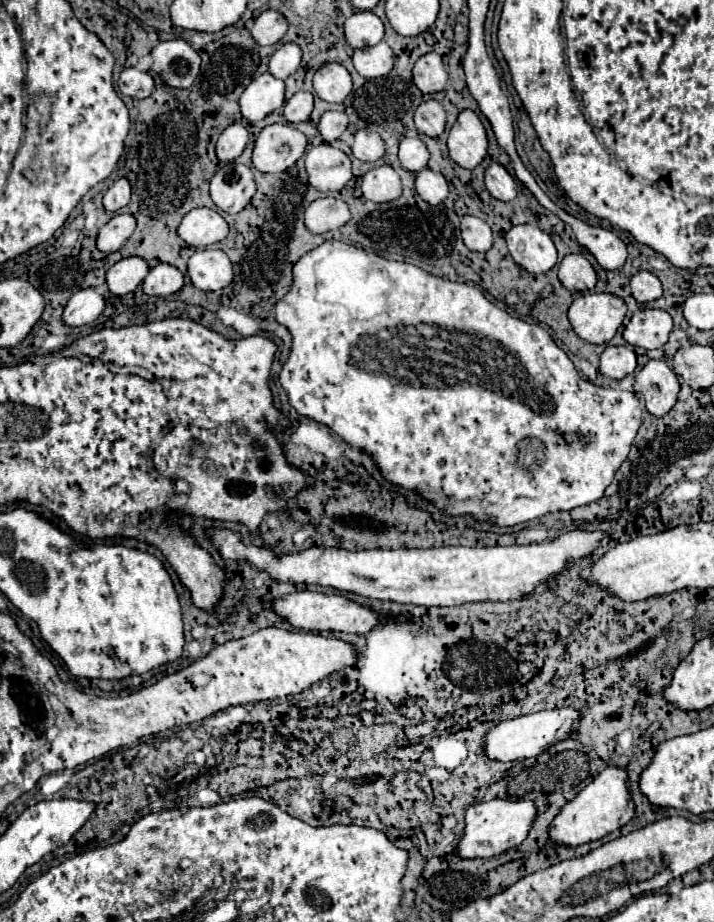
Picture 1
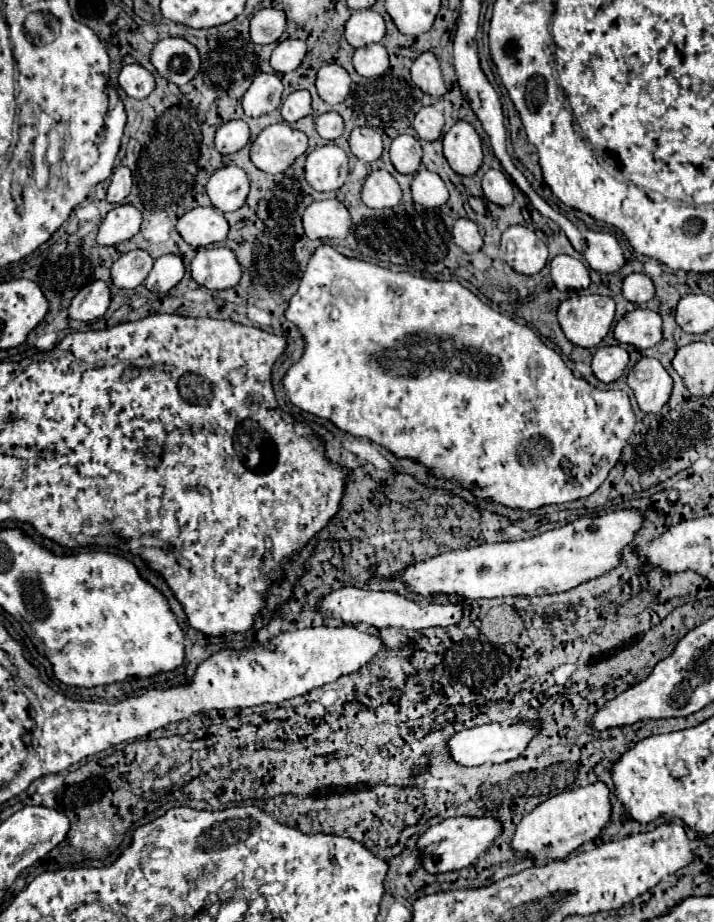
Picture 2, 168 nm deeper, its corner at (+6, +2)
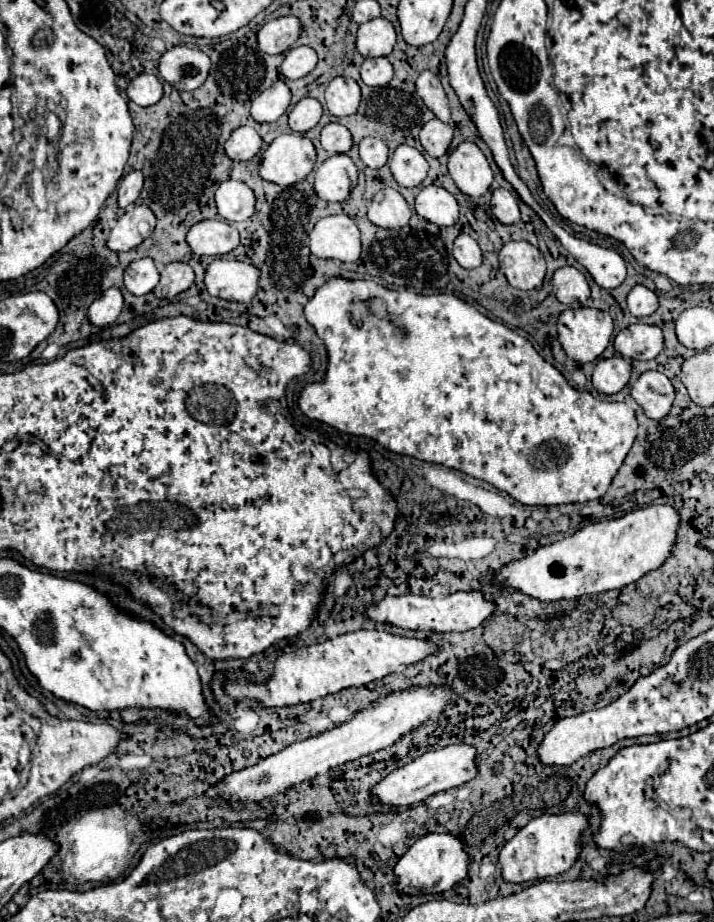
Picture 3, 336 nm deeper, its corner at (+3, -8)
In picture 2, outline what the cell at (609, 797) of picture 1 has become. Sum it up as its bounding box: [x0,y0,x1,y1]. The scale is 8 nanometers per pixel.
[512,783,610,861]

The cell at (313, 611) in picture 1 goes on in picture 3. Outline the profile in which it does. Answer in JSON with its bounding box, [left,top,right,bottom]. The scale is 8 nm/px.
[365,591,495,633]

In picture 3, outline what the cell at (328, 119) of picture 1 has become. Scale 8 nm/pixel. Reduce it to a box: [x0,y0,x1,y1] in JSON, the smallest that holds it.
[321,123,353,155]

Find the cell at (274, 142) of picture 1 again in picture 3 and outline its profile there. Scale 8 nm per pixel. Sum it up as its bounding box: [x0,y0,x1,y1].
[259,133,315,185]

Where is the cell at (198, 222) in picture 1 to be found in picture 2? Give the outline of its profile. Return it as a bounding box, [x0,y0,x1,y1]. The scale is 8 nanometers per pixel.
[176,205,228,247]

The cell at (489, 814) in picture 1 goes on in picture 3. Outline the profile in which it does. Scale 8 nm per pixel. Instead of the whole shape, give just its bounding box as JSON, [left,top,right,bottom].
[395,833,469,895]

